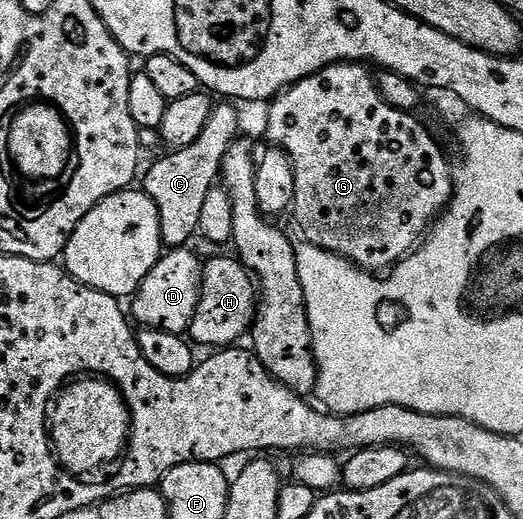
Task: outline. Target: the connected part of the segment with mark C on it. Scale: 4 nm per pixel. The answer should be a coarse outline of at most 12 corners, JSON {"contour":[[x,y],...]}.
{"contour":[[215,104],[200,139],[147,171],[163,246],[186,247],[224,155],[235,106]]}

